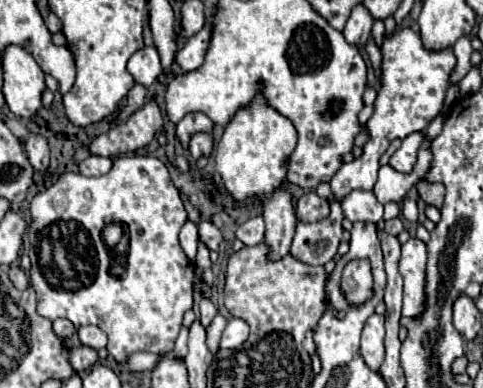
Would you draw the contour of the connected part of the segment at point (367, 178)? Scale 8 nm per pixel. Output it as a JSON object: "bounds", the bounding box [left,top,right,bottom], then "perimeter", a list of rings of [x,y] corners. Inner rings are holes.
{"bounds":[329,29,455,201],"perimeter":[[[403,29],[403,31],[397,31],[393,33],[393,37],[387,37],[383,47],[381,47],[381,53],[383,53],[383,77],[381,77],[381,87],[379,87],[379,93],[377,93],[377,99],[375,99],[375,111],[371,115],[371,119],[367,121],[367,133],[371,135],[369,143],[363,147],[363,155],[351,163],[347,163],[345,167],[341,167],[333,179],[329,181],[331,185],[331,191],[333,191],[333,199],[335,201],[343,201],[351,191],[355,189],[363,189],[363,191],[371,191],[375,181],[377,181],[377,169],[379,169],[379,157],[387,151],[389,143],[393,139],[405,139],[409,133],[413,131],[425,131],[429,127],[429,123],[441,113],[441,107],[443,107],[443,99],[445,99],[445,93],[449,89],[449,75],[455,67],[455,55],[451,49],[443,49],[443,51],[427,51],[423,49],[423,43],[421,43],[421,37],[419,33],[415,33],[413,29]]]}

